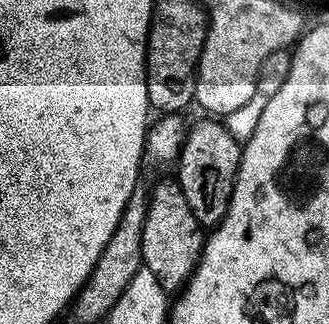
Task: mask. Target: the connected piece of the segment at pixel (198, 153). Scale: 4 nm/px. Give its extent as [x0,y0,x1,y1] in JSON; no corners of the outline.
[176,117,243,229]

